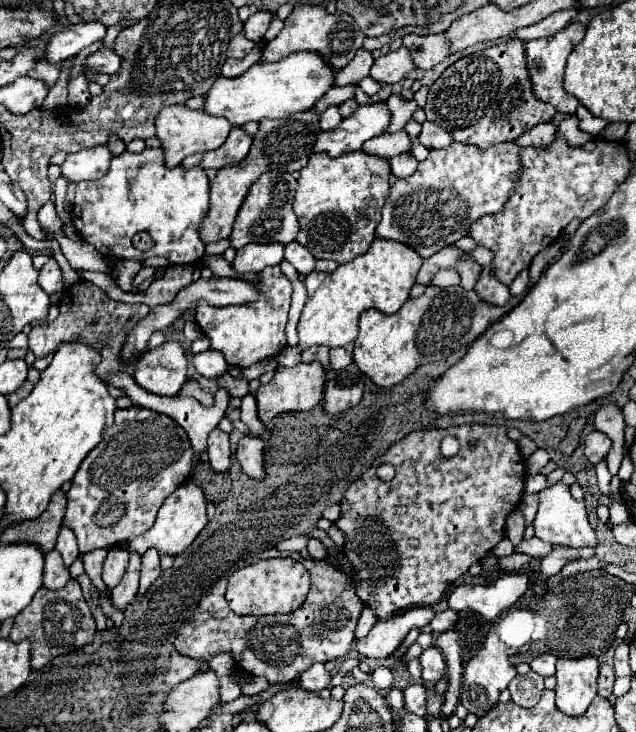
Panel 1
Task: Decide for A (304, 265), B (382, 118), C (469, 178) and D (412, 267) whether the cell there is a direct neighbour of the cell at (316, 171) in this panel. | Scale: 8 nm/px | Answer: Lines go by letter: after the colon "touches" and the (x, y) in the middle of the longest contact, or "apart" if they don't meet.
A: touches (307, 248)
B: touches (335, 156)
C: touches (380, 212)
D: touches (360, 254)

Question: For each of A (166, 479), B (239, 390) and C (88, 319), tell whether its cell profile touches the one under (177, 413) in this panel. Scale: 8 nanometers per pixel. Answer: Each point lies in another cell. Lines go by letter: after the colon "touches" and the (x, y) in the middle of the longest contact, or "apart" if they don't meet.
A: touches (175, 422)
B: touches (226, 389)
C: touches (117, 373)

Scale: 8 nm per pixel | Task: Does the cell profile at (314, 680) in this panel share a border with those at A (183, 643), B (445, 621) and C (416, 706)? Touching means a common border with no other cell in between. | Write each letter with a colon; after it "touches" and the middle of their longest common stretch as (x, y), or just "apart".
A: touches (310, 666)
B: apart
C: apart

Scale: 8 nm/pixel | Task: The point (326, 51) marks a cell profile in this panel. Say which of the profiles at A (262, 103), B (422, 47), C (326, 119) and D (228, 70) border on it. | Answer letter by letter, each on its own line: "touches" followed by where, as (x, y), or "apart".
A: touches (299, 51)
B: apart
C: apart
D: touches (260, 53)

